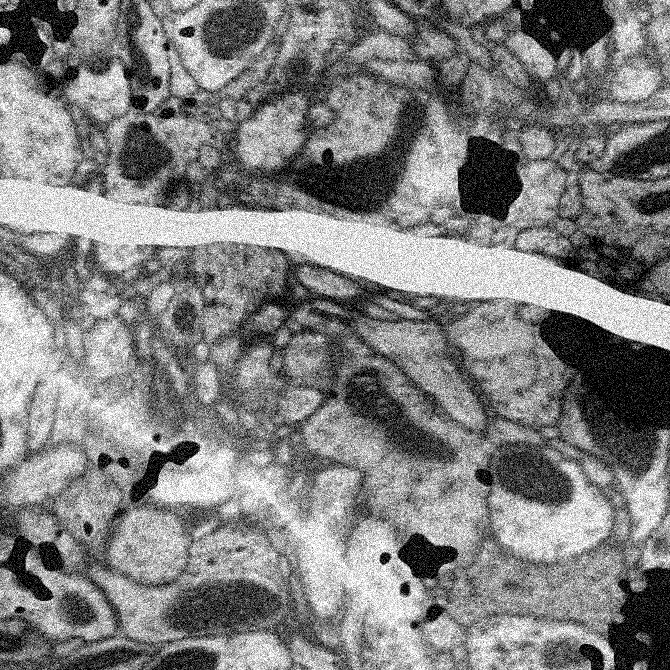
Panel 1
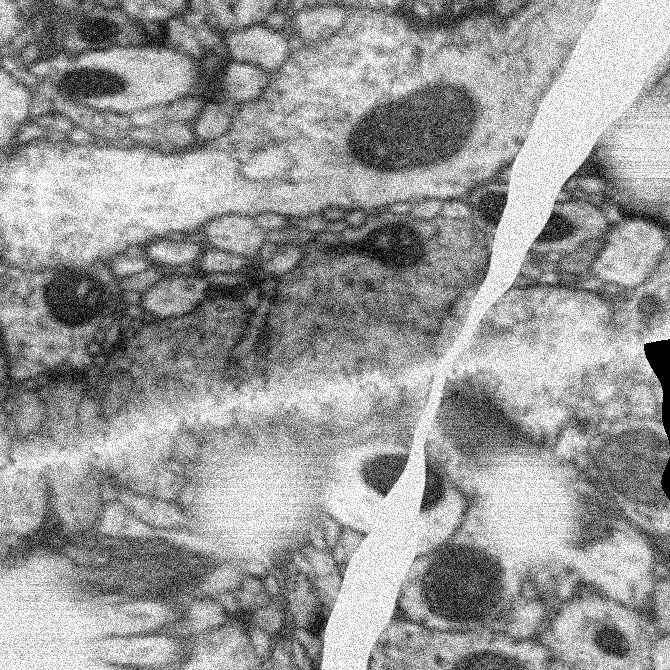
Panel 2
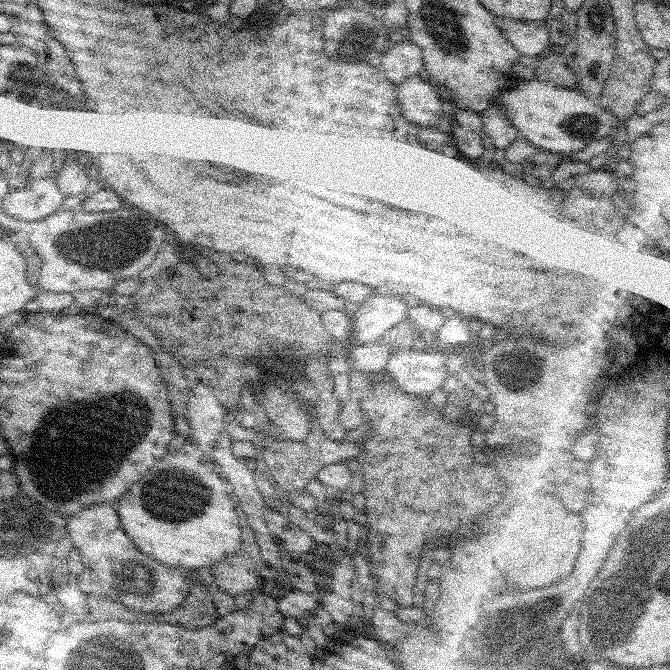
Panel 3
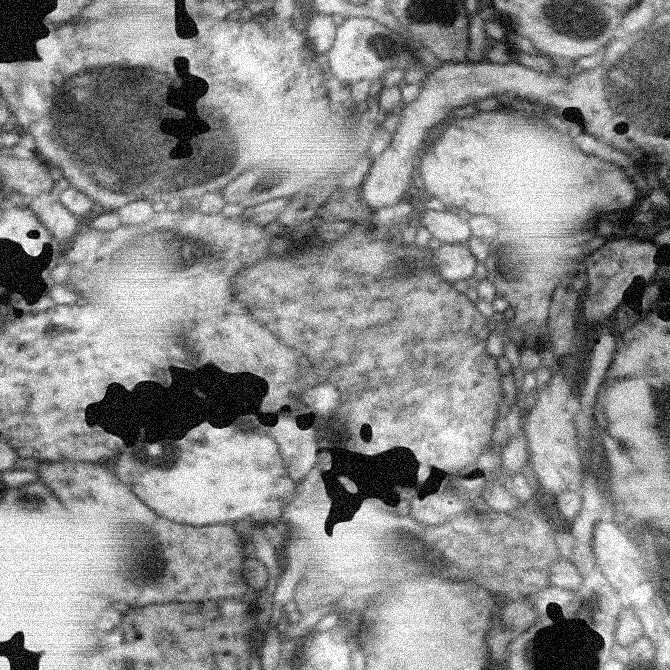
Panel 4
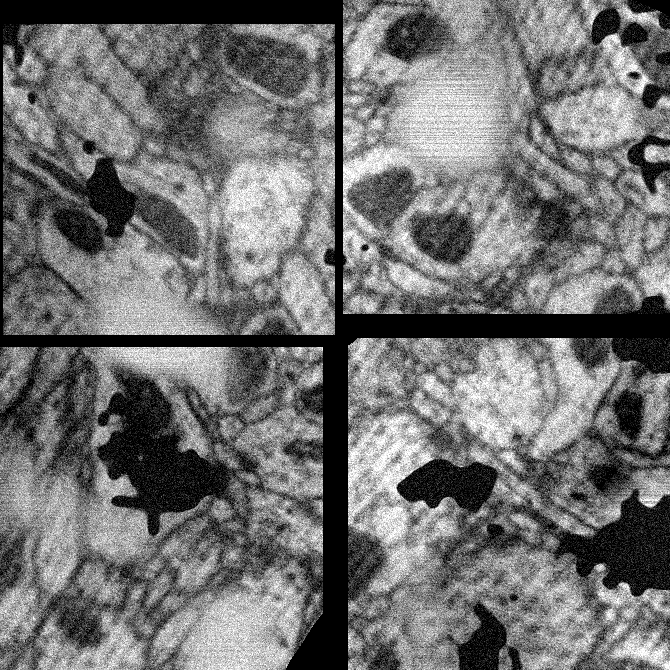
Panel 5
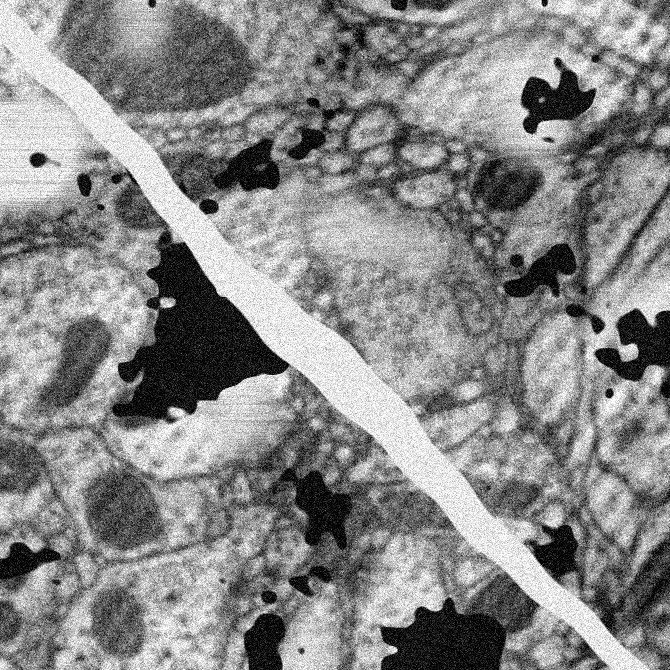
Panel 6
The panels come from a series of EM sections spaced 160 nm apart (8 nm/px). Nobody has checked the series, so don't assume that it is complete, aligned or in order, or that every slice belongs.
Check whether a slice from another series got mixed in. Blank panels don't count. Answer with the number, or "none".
none

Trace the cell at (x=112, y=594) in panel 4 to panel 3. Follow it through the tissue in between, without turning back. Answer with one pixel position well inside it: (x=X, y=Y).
(x=143, y=586)

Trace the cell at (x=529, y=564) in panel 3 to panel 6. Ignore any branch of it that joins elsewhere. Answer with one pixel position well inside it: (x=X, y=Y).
(x=552, y=359)

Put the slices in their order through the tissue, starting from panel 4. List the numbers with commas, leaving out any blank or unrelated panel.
4, 6, 2, 3, 1, 5

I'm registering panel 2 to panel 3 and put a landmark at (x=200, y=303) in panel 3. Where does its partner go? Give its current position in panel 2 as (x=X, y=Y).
(x=421, y=261)

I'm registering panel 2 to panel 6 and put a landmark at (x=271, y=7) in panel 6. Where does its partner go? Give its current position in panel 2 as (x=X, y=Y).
(x=316, y=95)

